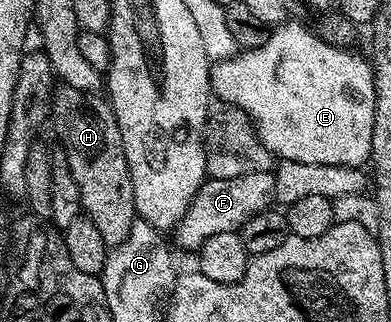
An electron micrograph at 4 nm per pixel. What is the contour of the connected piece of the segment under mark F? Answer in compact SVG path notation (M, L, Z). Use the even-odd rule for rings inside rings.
M257 171L256 173L244 173L240 177L231 179L207 178L200 185L200 189L190 202L190 208L184 213L178 226L173 228L173 242L183 247L190 253L197 252L198 246L215 233L228 233L237 231L256 214L257 211L265 211L271 206L274 199L274 176L270 171Z

